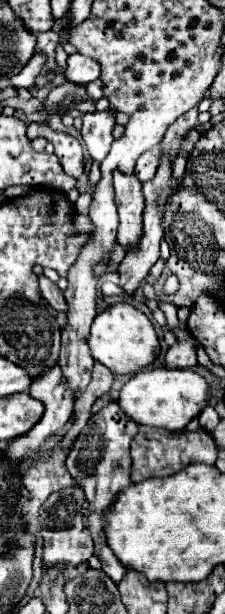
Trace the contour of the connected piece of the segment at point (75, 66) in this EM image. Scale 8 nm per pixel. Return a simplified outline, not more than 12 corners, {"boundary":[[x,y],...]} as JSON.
{"boundary":[[82,54],[68,56],[66,80],[94,82],[100,64]]}

